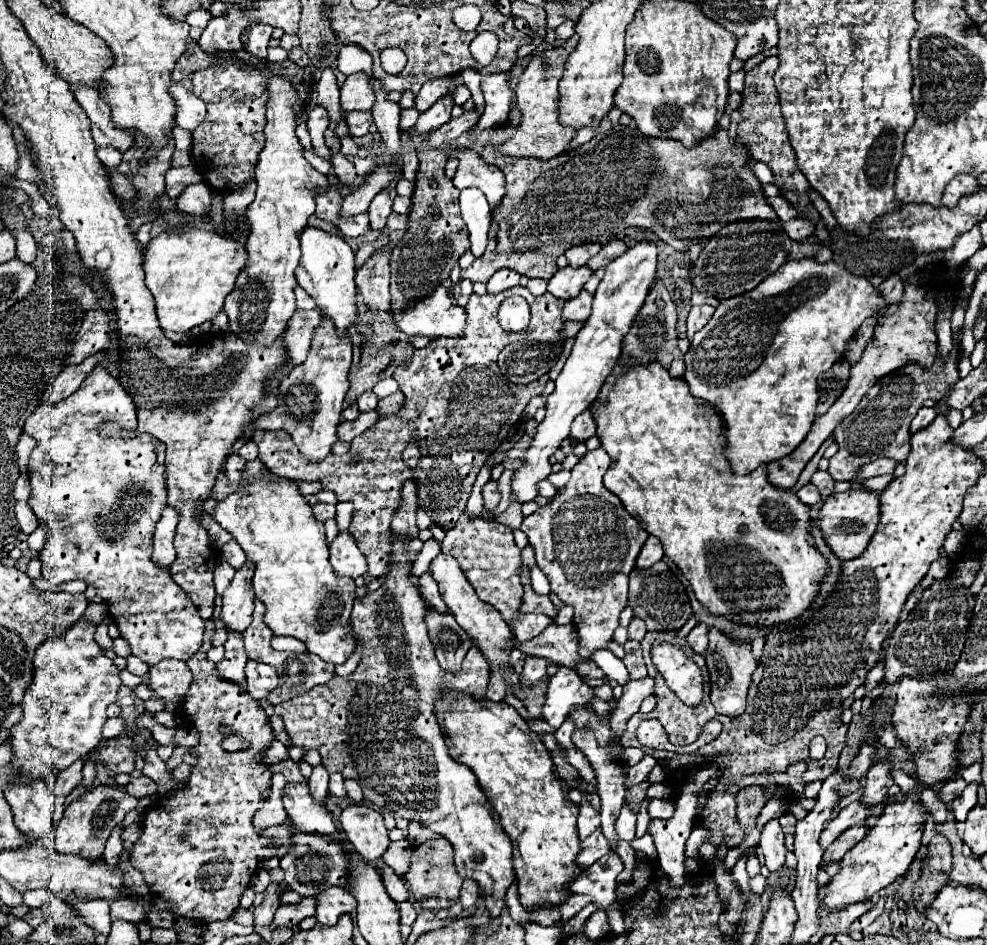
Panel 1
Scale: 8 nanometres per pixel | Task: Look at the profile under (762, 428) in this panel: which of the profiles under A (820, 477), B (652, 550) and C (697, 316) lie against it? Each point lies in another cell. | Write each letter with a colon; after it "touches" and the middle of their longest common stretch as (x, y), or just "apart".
A: apart
B: apart
C: touches (705, 324)

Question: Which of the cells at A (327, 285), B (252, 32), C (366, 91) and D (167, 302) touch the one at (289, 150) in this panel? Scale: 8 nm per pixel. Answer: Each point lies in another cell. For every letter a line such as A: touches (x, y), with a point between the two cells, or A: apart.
A: touches (300, 254)
B: touches (254, 54)
C: apart
D: touches (238, 274)

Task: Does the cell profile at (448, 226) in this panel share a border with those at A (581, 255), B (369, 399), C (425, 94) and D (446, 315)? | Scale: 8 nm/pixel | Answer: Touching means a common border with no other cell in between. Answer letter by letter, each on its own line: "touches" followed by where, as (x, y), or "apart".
A: apart
B: apart
C: apart
D: touches (422, 297)

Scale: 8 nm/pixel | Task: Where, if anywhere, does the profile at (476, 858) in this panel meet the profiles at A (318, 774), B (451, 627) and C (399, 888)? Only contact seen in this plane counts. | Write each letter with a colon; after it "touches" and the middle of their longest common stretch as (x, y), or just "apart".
A: touches (325, 767)
B: touches (434, 647)
C: apart

